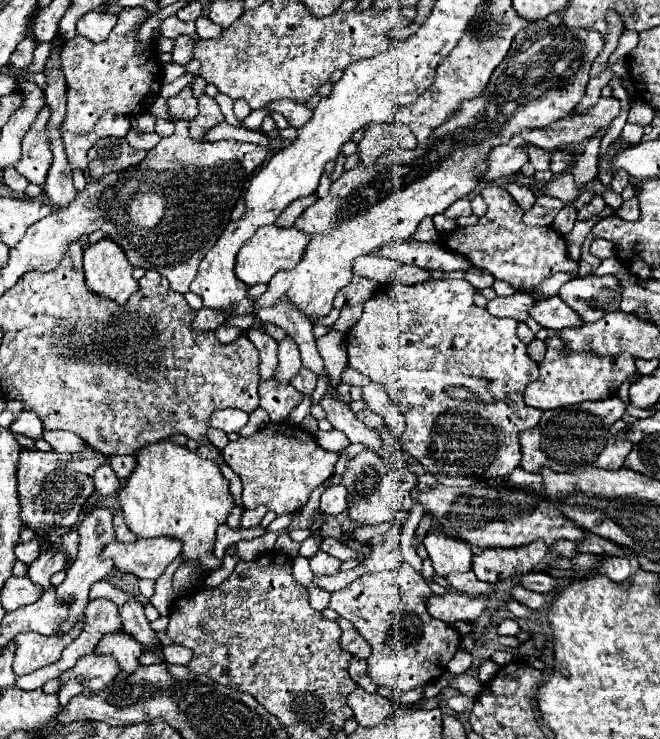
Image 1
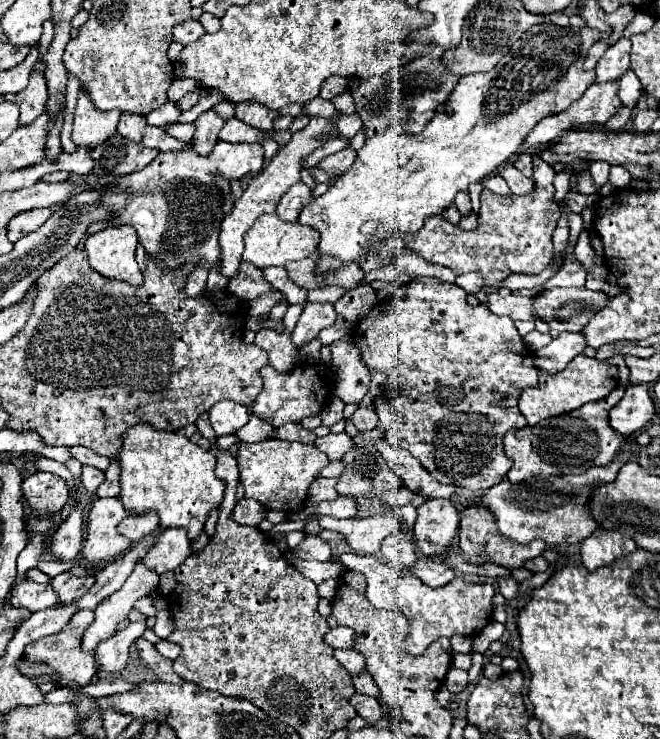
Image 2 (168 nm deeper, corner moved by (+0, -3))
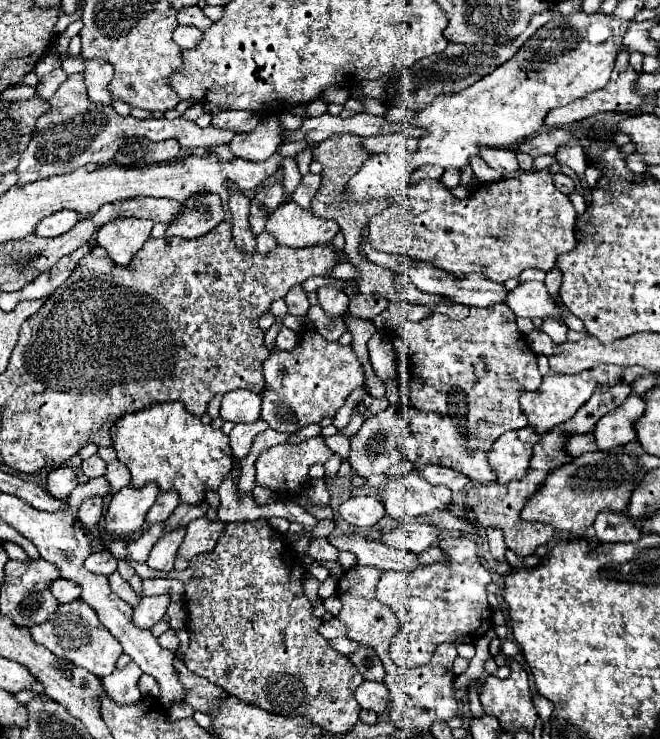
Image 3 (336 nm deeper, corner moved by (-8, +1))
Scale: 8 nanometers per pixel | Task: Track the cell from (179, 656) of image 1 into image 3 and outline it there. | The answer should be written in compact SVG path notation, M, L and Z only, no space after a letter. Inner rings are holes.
M168 629L164 635L160 635L158 637L158 643L164 647L164 649L170 649L170 651L178 651L178 647L180 647L180 641L178 641L178 637L174 635L174 631L172 629Z

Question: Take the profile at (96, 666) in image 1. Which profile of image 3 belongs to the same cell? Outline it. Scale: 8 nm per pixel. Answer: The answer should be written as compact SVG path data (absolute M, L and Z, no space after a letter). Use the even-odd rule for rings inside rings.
M168 595L142 597L140 605L134 609L134 617L132 617L134 627L150 629L152 625L156 625L164 617L168 605L170 605L170 597Z

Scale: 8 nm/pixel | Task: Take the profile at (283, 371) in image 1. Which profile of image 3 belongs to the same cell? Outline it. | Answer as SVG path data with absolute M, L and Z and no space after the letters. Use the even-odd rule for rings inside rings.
M332 287L318 289L318 301L326 315L344 315L348 309L348 295Z

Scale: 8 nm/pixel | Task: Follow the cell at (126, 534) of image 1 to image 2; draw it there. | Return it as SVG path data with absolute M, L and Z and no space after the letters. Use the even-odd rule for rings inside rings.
M146 511L144 515L130 515L120 523L120 533L126 535L130 541L138 541L144 535L150 535L158 527L156 513Z

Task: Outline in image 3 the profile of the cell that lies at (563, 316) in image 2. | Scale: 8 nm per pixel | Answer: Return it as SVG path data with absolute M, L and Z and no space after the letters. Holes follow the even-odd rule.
M530 281L524 285L518 285L514 291L508 293L508 303L506 303L516 317L526 317L526 319L562 319L562 301L558 297L550 297L548 289L544 283Z

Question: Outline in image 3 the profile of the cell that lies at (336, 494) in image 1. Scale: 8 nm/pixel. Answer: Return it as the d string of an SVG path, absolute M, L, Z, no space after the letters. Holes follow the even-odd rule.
M350 497L340 505L338 513L350 525L372 527L380 517L384 517L386 511L376 497Z

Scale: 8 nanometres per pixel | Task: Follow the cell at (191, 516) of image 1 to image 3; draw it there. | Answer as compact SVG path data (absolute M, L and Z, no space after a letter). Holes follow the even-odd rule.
M180 401L126 413L112 425L110 435L118 461L124 463L132 475L132 487L156 483L160 491L176 491L186 505L200 505L206 499L206 491L216 491L232 469L228 437L220 429L202 425Z

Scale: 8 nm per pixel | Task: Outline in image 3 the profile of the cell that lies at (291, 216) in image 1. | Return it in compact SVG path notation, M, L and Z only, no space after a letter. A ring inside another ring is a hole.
M314 173L304 175L300 185L296 187L296 191L292 193L292 201L296 205L300 205L302 209L310 209L310 201L312 201L314 193L318 191L318 187L320 187L320 175L314 175Z

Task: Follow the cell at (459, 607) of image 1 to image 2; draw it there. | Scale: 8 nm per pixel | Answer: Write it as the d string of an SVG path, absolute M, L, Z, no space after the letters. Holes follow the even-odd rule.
M344 553L340 555L340 563L352 571L360 571L366 575L366 581L368 581L366 597L370 605L374 605L376 609L400 611L406 619L410 619L404 653L410 653L412 657L422 655L426 647L438 641L440 637L450 639L454 635L476 635L490 621L492 595L494 595L494 587L490 583L468 583L462 577L456 577L448 585L432 589L420 583L416 575L384 565L382 561L374 557Z

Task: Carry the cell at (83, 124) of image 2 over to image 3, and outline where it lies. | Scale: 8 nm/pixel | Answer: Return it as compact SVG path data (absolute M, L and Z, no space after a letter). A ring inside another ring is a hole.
M98 59L86 61L84 77L86 77L86 87L88 87L88 99L92 103L112 105L112 95L108 95L108 83L112 79L110 63L104 63Z

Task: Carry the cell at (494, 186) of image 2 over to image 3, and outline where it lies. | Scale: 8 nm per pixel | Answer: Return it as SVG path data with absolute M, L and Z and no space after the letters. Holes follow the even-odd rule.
M472 159L472 171L480 183L496 183L496 181L504 179L498 171L488 167L488 163L484 159Z

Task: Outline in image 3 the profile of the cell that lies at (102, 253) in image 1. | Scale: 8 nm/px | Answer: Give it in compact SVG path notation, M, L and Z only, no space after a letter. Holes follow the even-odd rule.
M118 219L98 229L96 241L118 267L128 267L150 237L152 225L150 219Z

